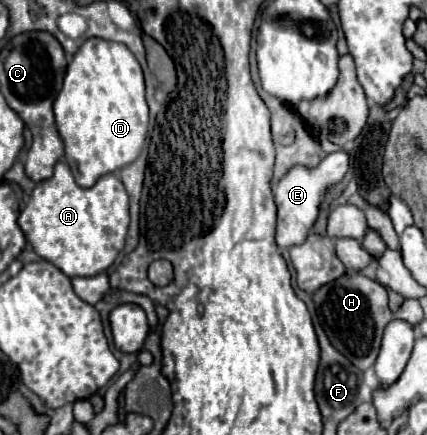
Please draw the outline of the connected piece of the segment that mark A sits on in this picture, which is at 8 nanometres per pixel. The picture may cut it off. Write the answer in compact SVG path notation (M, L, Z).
M59 161L53 177L33 189L27 207L19 215L19 227L41 259L59 267L67 277L91 277L107 271L125 245L129 197L121 179L111 173L89 189L79 187L69 165Z

